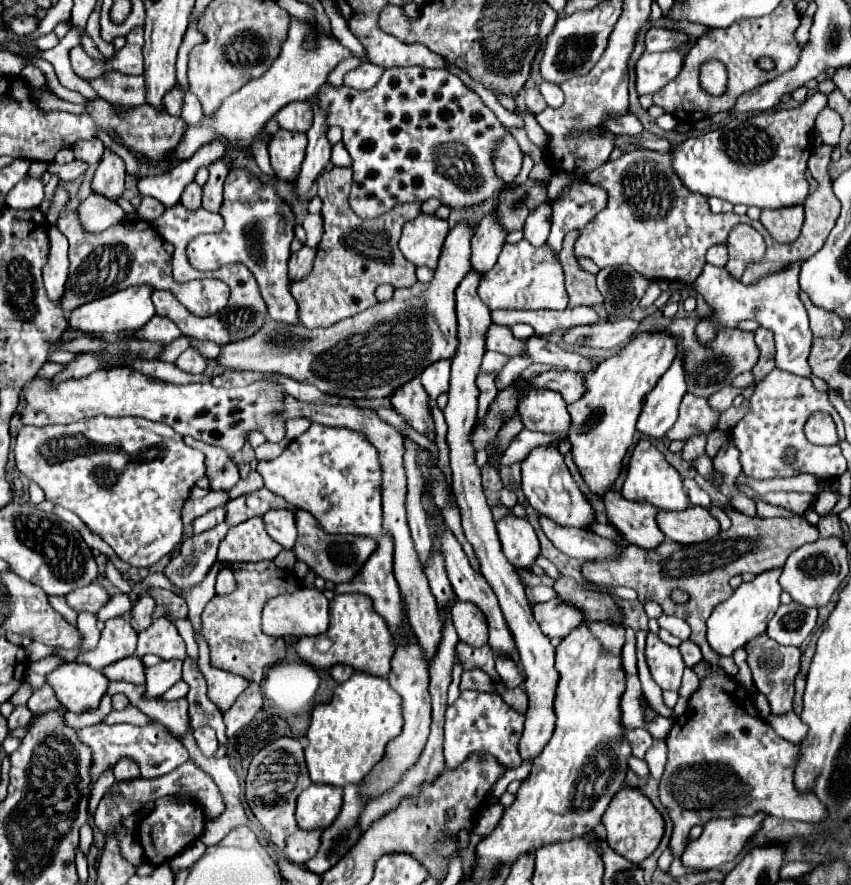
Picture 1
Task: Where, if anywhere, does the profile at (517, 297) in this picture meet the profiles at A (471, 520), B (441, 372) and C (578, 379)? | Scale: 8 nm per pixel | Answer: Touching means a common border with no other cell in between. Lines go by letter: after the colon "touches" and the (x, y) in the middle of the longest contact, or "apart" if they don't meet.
A: touches (480, 297)
B: apart
C: apart

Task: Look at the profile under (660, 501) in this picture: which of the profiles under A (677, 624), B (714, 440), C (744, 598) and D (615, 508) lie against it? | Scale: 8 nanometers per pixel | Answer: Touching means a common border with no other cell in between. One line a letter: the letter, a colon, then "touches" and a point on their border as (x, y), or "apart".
A: apart
B: apart
C: apart
D: touches (638, 501)

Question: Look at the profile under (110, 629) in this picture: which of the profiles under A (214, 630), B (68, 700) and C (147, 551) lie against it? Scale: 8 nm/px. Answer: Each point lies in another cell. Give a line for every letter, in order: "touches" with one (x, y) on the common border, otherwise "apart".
A: apart
B: touches (89, 665)
C: apart

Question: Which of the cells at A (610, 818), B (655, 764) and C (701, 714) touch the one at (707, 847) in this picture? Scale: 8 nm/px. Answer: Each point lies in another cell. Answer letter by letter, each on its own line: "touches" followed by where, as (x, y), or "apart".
A: apart
B: apart
C: touches (734, 815)

